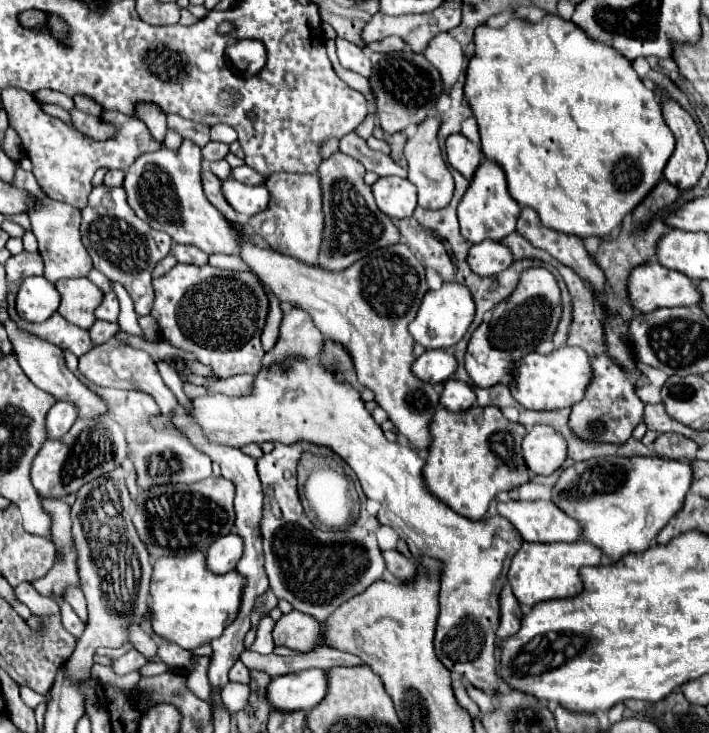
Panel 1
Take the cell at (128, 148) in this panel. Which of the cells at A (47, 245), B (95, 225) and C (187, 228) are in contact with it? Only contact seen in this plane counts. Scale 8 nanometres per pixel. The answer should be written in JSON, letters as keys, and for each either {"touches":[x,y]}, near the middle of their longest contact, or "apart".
{"A":{"touches":[61,201]},"B":{"touches":[87,198]},"C":{"touches":[142,154]}}

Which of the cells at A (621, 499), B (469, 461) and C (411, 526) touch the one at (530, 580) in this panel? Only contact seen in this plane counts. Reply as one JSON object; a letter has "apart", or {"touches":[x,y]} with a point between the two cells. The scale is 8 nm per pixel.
{"A":{"touches":[592,544]},"B":"apart","C":{"touches":[517,549]}}

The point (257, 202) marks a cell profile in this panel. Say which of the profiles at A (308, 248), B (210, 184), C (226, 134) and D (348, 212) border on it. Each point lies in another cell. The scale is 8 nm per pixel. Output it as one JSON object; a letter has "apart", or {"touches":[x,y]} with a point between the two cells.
{"A":{"touches":[267,203]},"B":{"touches":[228,202]},"C":"apart","D":"apart"}

